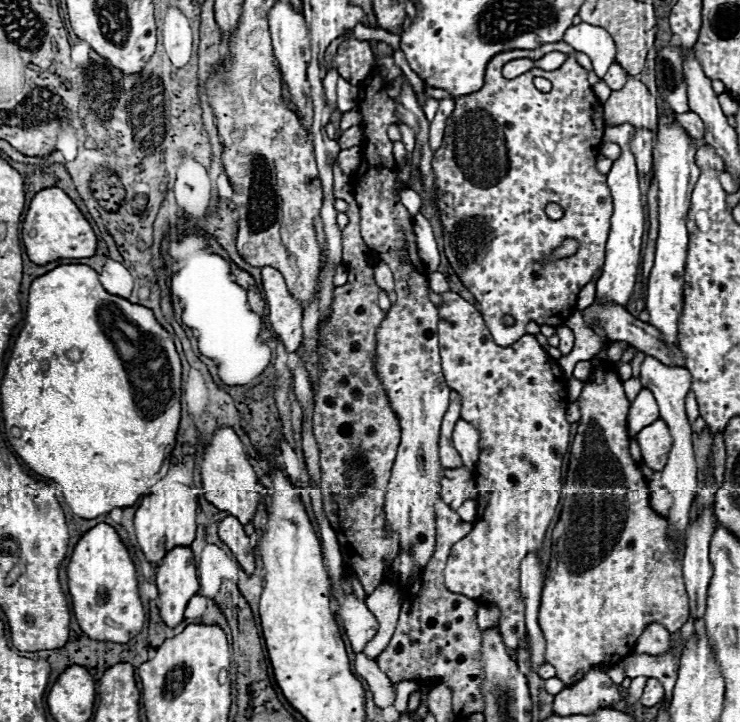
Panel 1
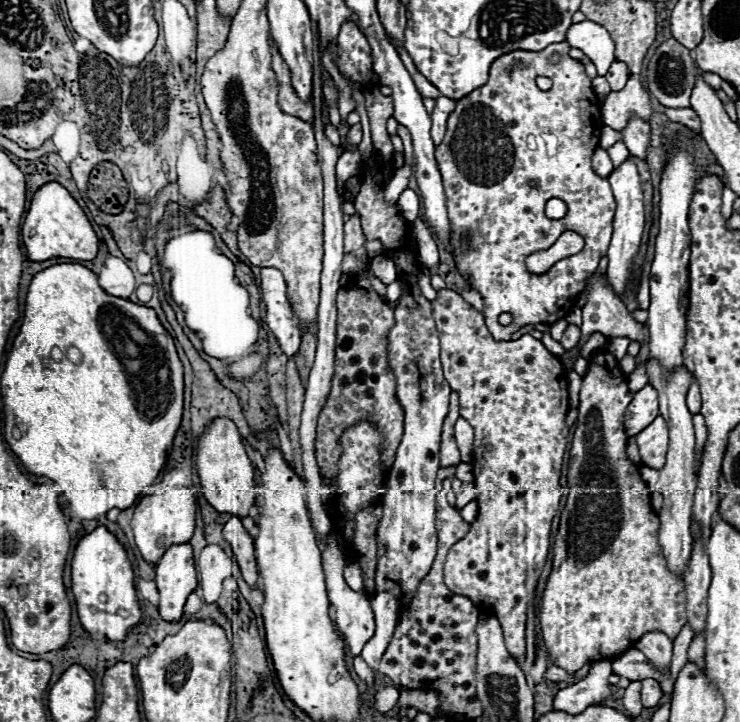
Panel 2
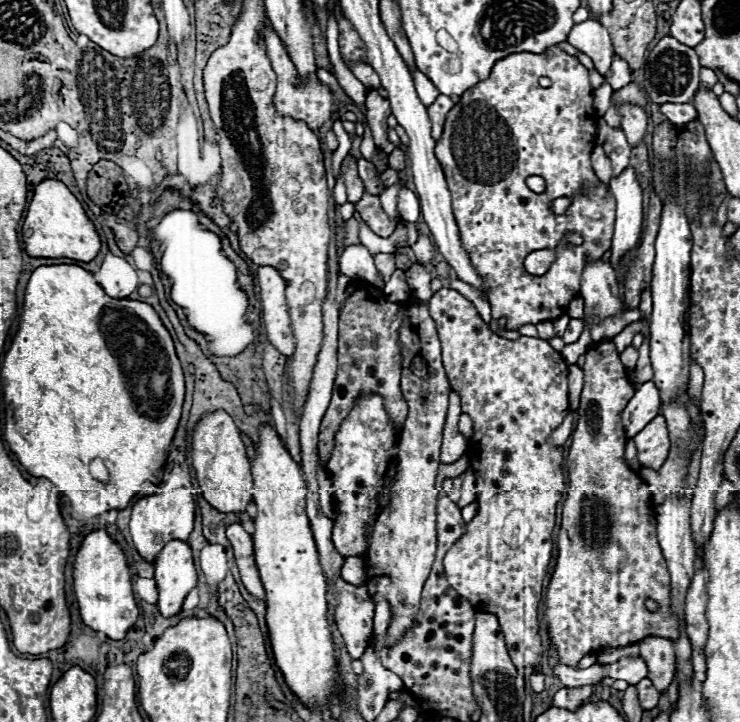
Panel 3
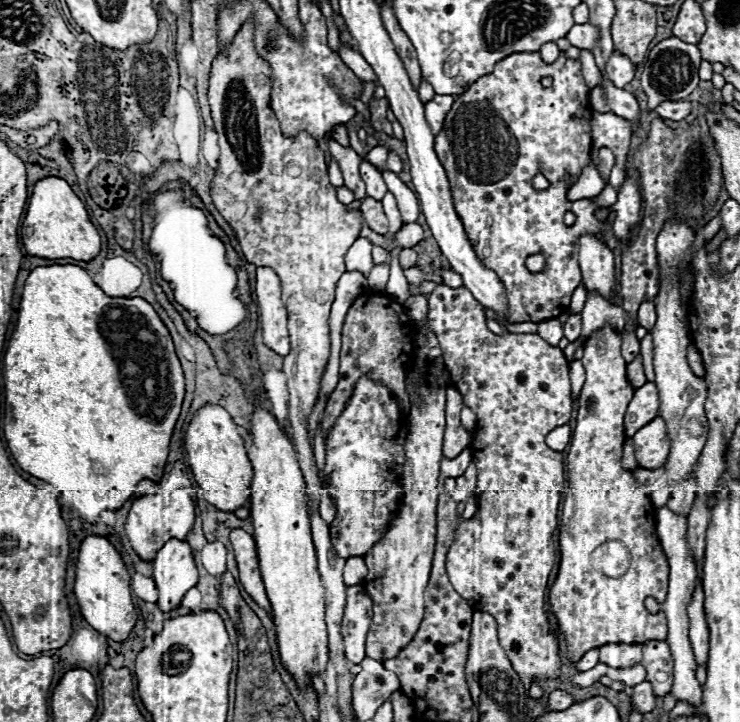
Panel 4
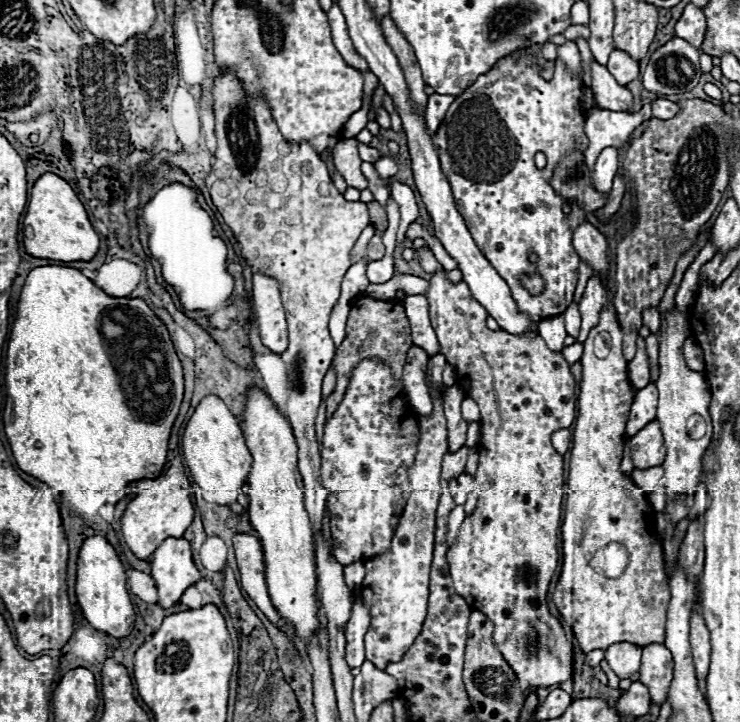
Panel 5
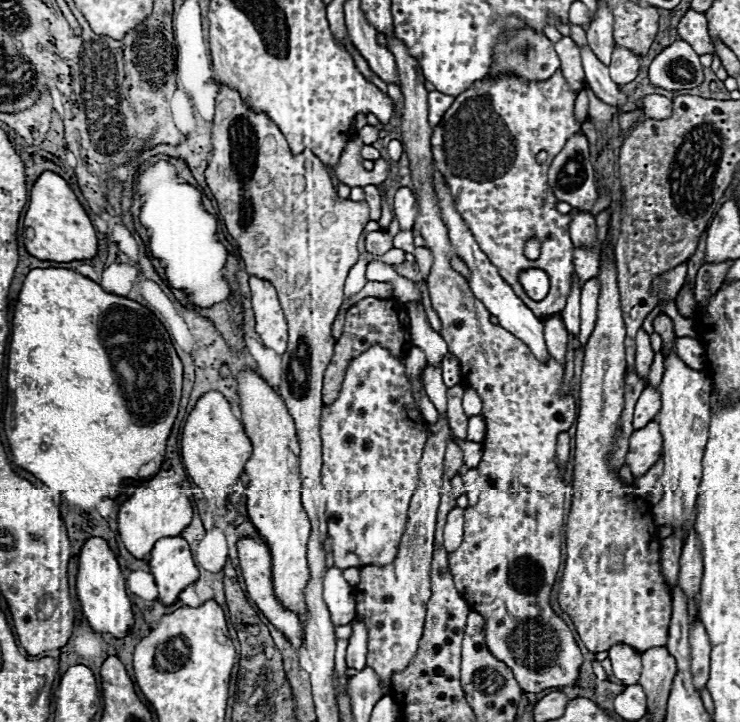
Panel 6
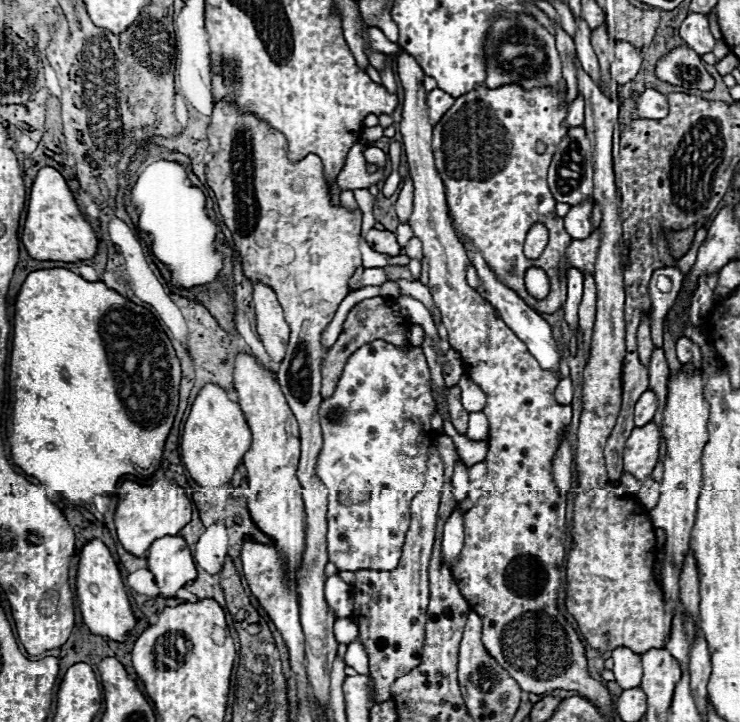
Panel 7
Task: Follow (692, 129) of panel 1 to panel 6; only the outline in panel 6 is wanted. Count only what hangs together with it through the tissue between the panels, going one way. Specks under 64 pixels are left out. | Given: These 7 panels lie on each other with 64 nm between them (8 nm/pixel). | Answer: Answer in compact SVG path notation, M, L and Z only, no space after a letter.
M650 94L644 100L644 114L646 114L646 118L654 118L654 120L670 118L672 100L668 100L668 98L660 96L660 94Z

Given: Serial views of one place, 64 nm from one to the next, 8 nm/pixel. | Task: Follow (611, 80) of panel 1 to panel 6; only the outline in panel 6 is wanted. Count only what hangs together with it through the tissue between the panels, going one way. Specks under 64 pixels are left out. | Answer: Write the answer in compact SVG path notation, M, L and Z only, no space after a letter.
M614 48L612 52L612 62L610 62L610 76L616 84L628 84L638 76L638 68L640 68L640 58L636 54L632 54L626 48Z

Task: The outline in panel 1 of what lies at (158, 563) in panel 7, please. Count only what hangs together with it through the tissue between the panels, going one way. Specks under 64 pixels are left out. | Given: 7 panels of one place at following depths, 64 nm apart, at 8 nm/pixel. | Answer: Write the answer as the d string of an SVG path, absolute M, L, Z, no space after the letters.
M178 546L164 556L156 572L156 586L160 592L160 616L166 626L174 628L184 620L184 608L200 588L194 554L188 546Z

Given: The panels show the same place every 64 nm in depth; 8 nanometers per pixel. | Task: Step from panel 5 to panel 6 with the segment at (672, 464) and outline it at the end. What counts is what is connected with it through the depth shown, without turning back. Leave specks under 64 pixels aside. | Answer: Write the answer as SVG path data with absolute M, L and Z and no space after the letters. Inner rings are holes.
M676 344L670 352L664 352L664 376L658 386L662 408L658 412L660 432L664 436L664 476L660 478L664 486L664 496L660 504L652 508L654 520L658 526L672 526L678 530L684 526L694 510L696 492L702 480L702 456L708 442L708 426L710 426L710 392L712 380L698 370L688 368L676 354ZM700 418L704 422L702 430L692 430L692 420Z

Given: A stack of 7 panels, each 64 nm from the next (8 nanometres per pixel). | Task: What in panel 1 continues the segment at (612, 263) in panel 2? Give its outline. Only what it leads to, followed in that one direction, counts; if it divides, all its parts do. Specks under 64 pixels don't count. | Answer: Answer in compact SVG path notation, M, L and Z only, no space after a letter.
M620 124L614 128L604 130L604 142L616 142L622 148L622 154L614 160L610 172L608 172L608 186L614 200L614 212L612 212L612 228L606 244L606 262L602 268L602 276L596 282L596 302L612 302L616 306L628 306L628 300L636 286L636 272L638 272L638 260L640 260L640 238L644 232L644 212L640 202L640 190L638 190L638 176L636 176L636 162L630 152L630 140L634 136L632 124Z

